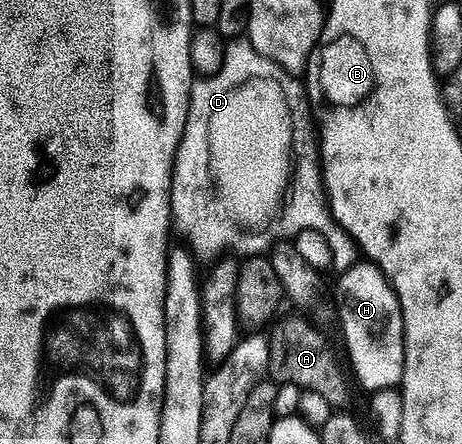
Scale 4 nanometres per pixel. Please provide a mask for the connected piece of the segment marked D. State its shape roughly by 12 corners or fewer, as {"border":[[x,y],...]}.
{"border":[[246,40],[192,81],[174,229],[200,259],[316,230],[304,83]]}

